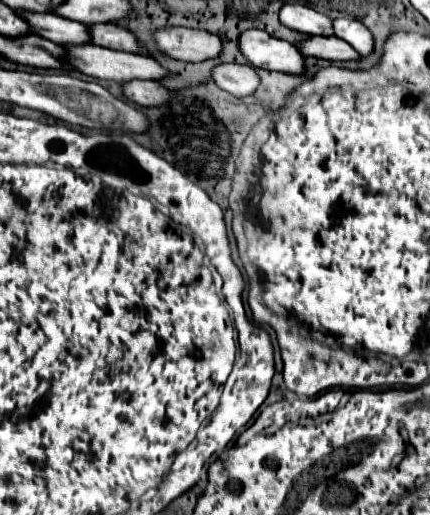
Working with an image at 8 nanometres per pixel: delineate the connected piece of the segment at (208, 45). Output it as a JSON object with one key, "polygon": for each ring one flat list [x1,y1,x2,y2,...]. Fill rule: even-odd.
{"polygon":[[163,28,155,34,155,40,171,58,185,62,211,60,223,50,223,42,219,42,215,34,193,28]]}

